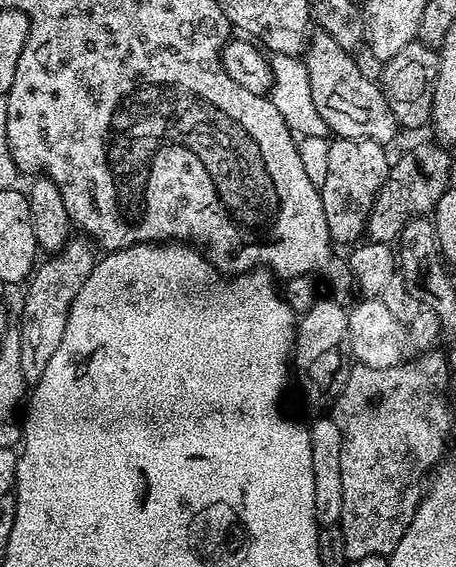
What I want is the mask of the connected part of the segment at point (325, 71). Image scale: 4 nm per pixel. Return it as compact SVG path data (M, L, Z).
M317 29L312 32L311 42L303 52L303 62L310 77L312 100L334 136L370 139L389 145L399 132L395 113L391 113L391 105L387 105L387 97L380 86L359 73L357 60L350 52L344 51L328 33Z

